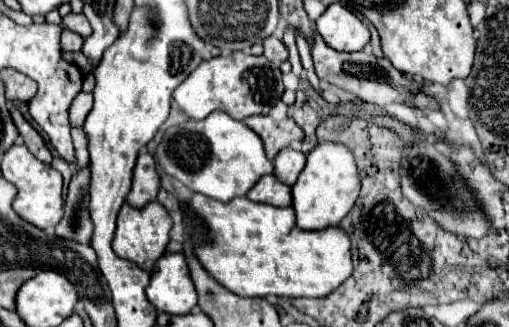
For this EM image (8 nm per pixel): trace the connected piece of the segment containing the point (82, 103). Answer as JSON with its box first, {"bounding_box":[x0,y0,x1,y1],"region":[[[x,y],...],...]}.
{"bounding_box":[69,93,93,127],"region":[[[79,93],[73,103],[71,103],[71,109],[69,109],[69,121],[71,121],[71,127],[81,127],[87,113],[91,111],[93,107],[93,95],[91,93]]]}

